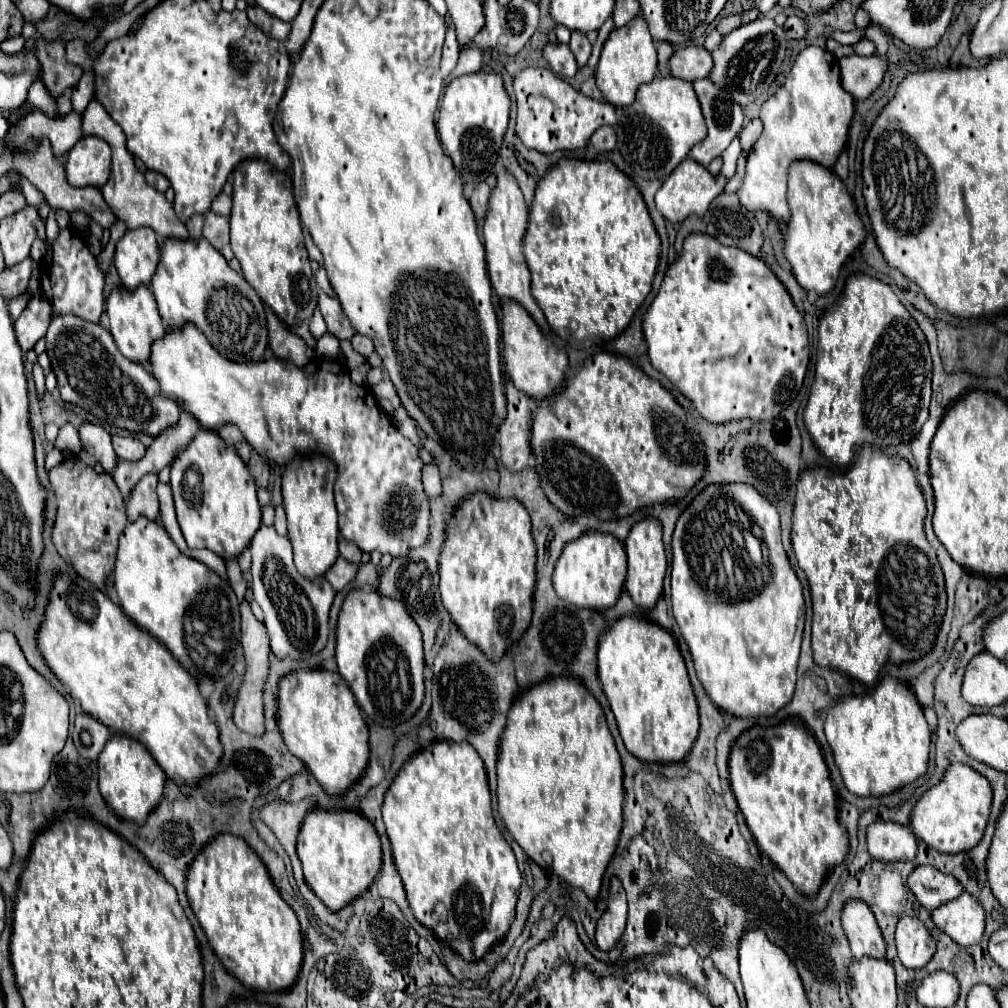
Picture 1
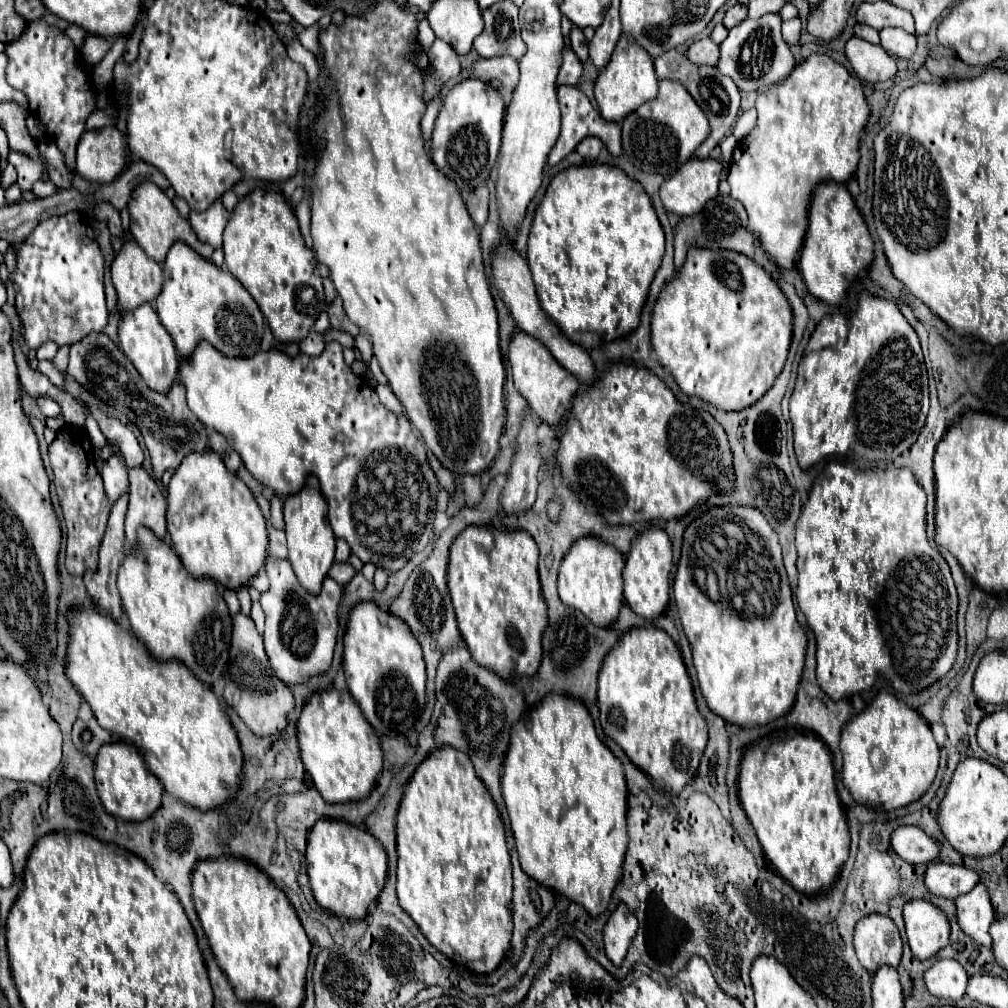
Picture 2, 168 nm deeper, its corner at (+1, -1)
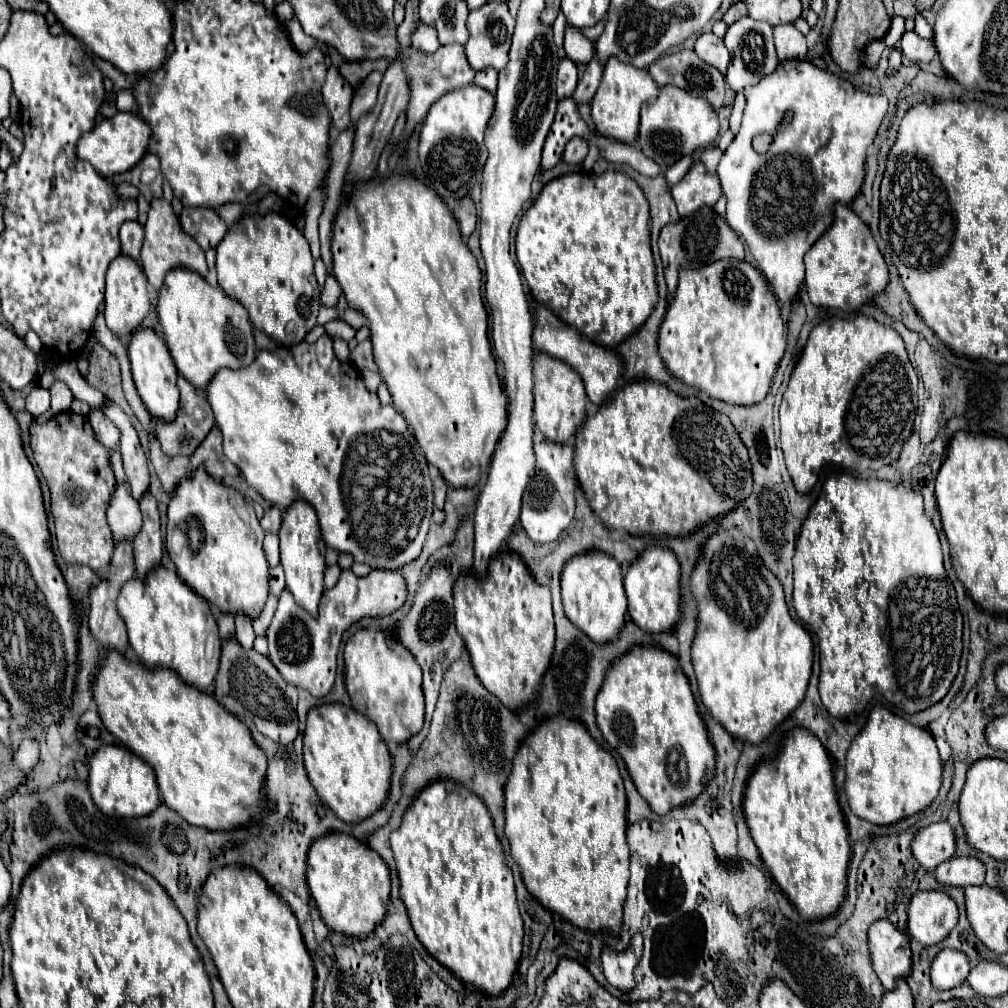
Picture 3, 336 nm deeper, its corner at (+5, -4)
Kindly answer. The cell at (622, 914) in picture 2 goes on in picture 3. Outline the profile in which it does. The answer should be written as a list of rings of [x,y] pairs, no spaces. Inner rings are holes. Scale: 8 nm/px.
[[[632,944],[622,952],[614,952],[610,948],[604,948],[602,952],[602,972],[606,976],[606,980],[616,986],[622,992],[630,992],[634,990],[634,970],[638,966],[640,958],[636,956],[636,950],[632,948]]]

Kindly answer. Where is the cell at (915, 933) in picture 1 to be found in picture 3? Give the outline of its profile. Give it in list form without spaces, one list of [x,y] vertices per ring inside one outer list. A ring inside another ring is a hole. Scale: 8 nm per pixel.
[[[942,890],[916,892],[910,898],[908,928],[922,946],[942,942],[958,922],[958,906]]]

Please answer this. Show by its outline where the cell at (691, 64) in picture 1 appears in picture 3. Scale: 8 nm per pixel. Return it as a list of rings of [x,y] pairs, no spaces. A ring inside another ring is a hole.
[[[712,32],[710,34],[700,34],[696,38],[696,44],[694,44],[694,50],[696,54],[710,66],[714,66],[716,70],[720,70],[722,74],[726,72],[728,64],[730,64],[730,52],[726,50],[722,38],[714,36]]]

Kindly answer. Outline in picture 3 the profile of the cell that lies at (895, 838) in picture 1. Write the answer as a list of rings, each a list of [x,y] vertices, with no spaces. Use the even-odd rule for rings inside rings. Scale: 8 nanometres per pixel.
[[[936,822],[922,828],[912,840],[912,854],[926,870],[936,870],[944,860],[956,854],[954,828],[948,822]]]

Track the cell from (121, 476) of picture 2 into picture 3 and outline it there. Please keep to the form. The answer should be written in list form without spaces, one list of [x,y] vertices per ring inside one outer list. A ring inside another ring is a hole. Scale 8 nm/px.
[[[128,484],[116,486],[114,498],[108,506],[108,524],[114,534],[114,540],[132,540],[142,526],[142,514],[138,502],[130,494]]]

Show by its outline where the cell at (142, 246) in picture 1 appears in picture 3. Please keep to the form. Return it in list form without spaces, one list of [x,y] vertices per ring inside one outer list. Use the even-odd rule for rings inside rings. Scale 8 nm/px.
[[[120,254],[114,258],[106,270],[106,288],[104,288],[104,318],[106,326],[118,336],[132,334],[140,322],[150,314],[150,292],[148,292],[148,280],[144,272],[140,270],[138,262],[130,256]]]

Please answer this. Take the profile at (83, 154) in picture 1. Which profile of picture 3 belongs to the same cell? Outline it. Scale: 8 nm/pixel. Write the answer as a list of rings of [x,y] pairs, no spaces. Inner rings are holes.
[[[116,112],[110,118],[102,118],[94,126],[94,130],[86,132],[78,140],[78,156],[90,162],[102,176],[112,178],[116,174],[134,168],[146,154],[148,142],[150,142],[150,128],[146,126],[146,122],[142,122],[142,118],[138,118],[134,112]]]

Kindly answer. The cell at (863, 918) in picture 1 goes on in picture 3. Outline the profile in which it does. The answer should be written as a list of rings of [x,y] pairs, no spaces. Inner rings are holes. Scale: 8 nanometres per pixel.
[[[876,920],[868,930],[868,944],[874,970],[886,990],[894,990],[898,978],[910,976],[910,940],[886,920]]]

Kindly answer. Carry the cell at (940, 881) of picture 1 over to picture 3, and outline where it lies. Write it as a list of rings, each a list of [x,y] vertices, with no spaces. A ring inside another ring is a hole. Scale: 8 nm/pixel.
[[[952,856],[950,860],[942,862],[934,876],[938,882],[946,886],[970,886],[970,884],[984,884],[986,868],[976,856]]]

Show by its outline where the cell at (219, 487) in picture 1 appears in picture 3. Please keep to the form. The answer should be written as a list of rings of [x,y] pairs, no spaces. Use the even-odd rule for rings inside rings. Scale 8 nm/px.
[[[202,468],[180,482],[168,504],[168,530],[164,546],[182,582],[186,582],[198,596],[208,600],[220,612],[232,616],[244,614],[250,620],[254,620],[262,612],[268,596],[268,562],[262,550],[262,542],[264,530],[254,514],[254,508],[244,500],[240,492],[212,480]]]

